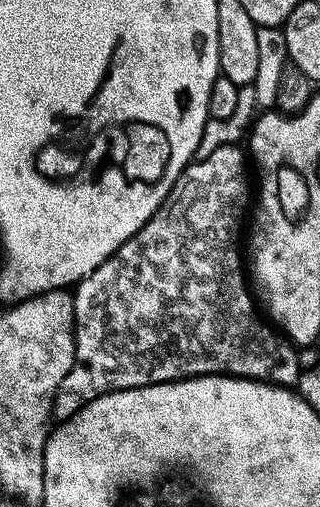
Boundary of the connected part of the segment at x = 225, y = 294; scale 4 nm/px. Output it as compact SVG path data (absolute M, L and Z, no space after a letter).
M238 145L217 149L212 154L214 161L209 163L204 160L202 177L196 179L204 181L206 185L216 185L208 183L206 175L210 173L206 171L218 171L212 173L212 179L218 179L218 195L222 197L224 205L230 203L234 217L232 235L230 239L222 239L220 245L226 247L222 253L228 253L228 257L204 259L202 253L184 253L184 229L172 229L172 215L164 215L166 219L160 219L158 211L152 221L148 221L148 225L136 233L136 237L129 239L108 262L96 269L96 273L78 284L74 295L74 310L78 312L78 319L81 319L78 334L79 362L67 377L64 388L64 399L72 406L81 408L83 405L91 405L117 391L135 391L161 383L180 383L183 379L204 379L207 375L255 379L257 383L273 383L275 387L287 389L299 386L304 374L304 366L298 360L299 348L279 334L260 314L259 304L248 282L247 268L246 271L242 268L242 251L238 246L243 242L244 224L252 207L252 183L246 180L248 159L244 151L242 156L241 150L243 148Z

